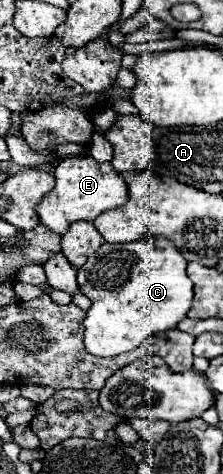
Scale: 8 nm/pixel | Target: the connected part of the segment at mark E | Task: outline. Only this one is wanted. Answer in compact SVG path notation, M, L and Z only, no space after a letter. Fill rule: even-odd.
M92 156L64 158L56 166L54 176L56 176L56 186L52 192L48 192L44 196L44 200L38 204L36 212L40 216L40 222L56 234L64 234L72 222L78 222L78 220L92 222L102 212L120 208L128 200L126 182L120 176L120 172L116 172L110 162L100 164Z

